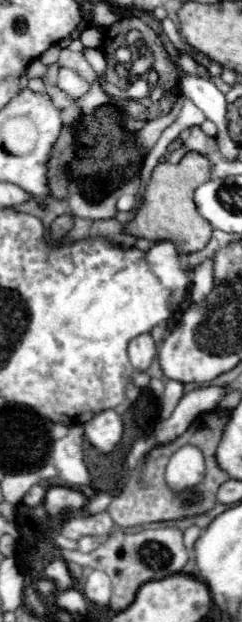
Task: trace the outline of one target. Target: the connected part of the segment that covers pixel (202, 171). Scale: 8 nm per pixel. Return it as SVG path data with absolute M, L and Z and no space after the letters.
M189 151L177 165L173 163L157 163L151 171L149 181L145 183L145 195L135 211L135 217L125 225L125 233L133 237L143 237L151 243L171 241L179 253L187 255L193 251L201 251L211 239L211 225L195 213L193 191L211 179L211 163L207 157Z

